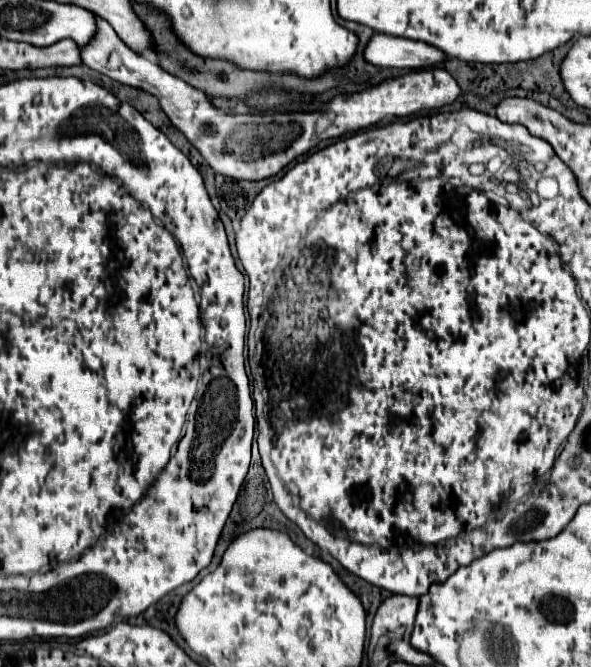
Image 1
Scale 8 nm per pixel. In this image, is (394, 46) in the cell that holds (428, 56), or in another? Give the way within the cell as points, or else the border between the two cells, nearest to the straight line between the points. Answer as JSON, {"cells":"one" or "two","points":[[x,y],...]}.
{"cells":"one","points":[[416,50]]}

